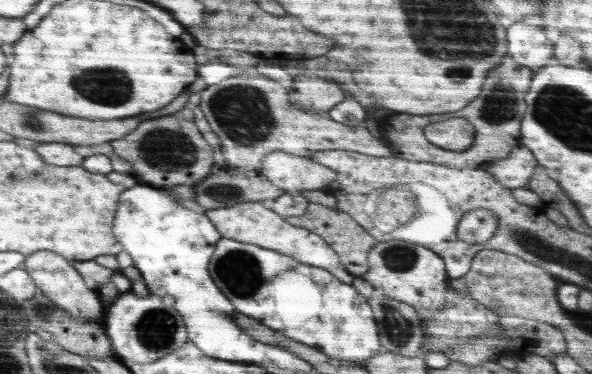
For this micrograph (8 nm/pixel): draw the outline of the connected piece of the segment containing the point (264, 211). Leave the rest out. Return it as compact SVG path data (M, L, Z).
M267 202L238 203L222 209L207 210L205 214L222 237L287 254L304 264L326 269L346 284L351 284L355 278L341 265L338 253L320 235L287 223L268 208Z

